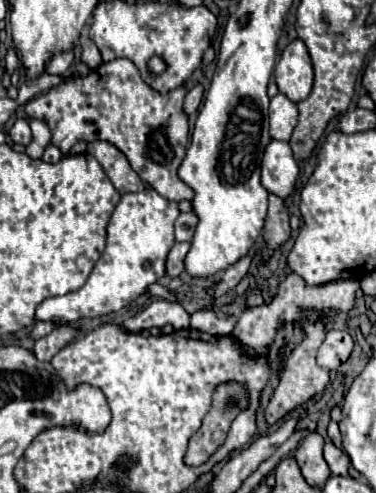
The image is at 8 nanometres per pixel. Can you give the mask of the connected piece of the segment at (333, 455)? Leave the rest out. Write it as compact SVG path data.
M329 439L325 441L325 461L327 461L333 475L343 475L343 477L347 475L349 457L341 449L337 449Z

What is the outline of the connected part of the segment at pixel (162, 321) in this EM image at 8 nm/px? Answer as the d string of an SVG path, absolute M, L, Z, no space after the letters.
M165 299L153 301L145 311L141 311L135 317L129 317L121 323L121 327L129 333L139 333L141 329L151 329L151 327L163 327L163 325L173 325L175 329L187 329L189 327L189 313L181 307L181 303L171 303Z

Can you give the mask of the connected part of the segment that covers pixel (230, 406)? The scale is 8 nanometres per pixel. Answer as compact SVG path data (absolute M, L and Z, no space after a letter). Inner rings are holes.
M223 383L213 393L213 405L199 431L189 439L187 465L205 463L225 441L233 417L247 405L247 395L239 383Z

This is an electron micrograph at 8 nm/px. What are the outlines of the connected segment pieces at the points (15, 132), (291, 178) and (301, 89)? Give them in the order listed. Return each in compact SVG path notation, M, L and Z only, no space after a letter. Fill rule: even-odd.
M17 119L15 125L9 131L9 137L13 139L13 143L21 143L21 145L29 145L33 141L33 133L29 127L29 121L25 119Z
M271 141L265 149L263 163L261 163L261 183L263 187L277 195L279 199L287 199L297 183L299 165L291 153L289 143L285 141Z
M293 41L285 47L277 67L275 83L279 91L293 103L309 97L313 87L313 65L303 41Z

